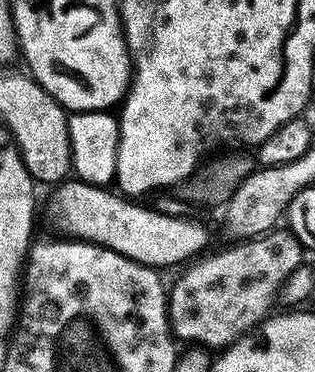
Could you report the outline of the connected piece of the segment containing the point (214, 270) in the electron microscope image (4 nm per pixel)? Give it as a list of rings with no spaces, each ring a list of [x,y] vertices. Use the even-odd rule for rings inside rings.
[[[255,238],[236,246],[238,248],[219,252],[215,256],[206,255],[190,263],[180,273],[181,281],[174,288],[172,285],[169,322],[174,337],[182,345],[185,343],[205,350],[224,350],[270,319],[274,311],[273,303],[274,306],[278,303],[285,285],[281,281],[281,274],[271,274],[273,248],[271,244],[259,244]]]

